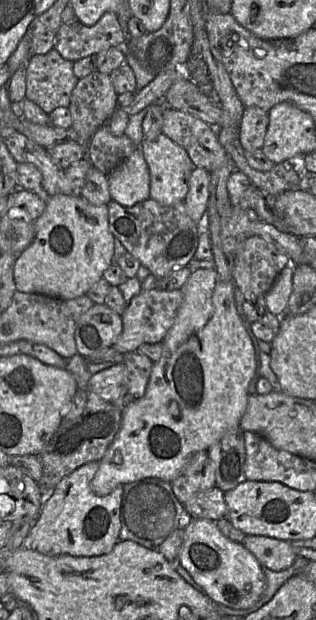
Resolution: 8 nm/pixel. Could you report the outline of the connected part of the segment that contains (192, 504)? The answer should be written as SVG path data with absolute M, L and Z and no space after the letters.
M217 487L201 492L184 505L189 519L218 521L227 516L225 492Z

